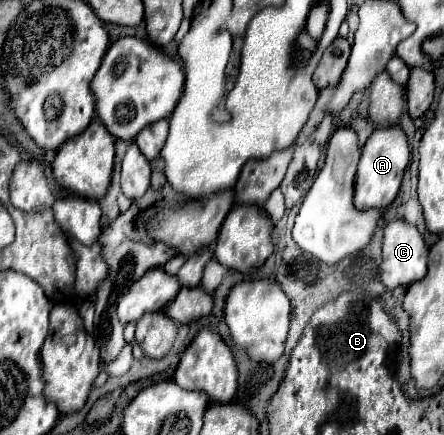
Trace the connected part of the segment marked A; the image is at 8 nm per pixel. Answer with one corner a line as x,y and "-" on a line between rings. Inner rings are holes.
381,127
373,131
373,135
367,139
359,169
357,169
357,179
355,179
355,207
357,209
385,209
389,207
401,187
403,171
409,163
409,143
407,135
399,127

